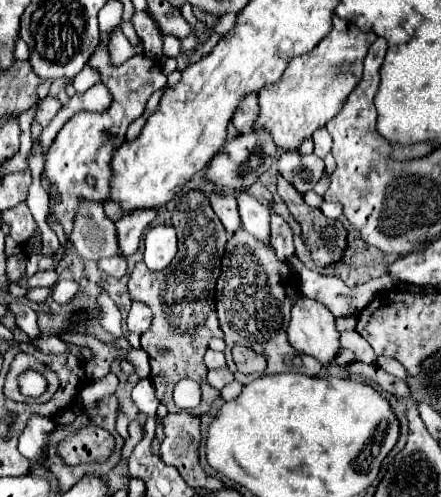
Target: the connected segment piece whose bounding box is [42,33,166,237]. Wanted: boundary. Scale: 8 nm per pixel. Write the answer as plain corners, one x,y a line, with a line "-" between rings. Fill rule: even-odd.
108,33
100,36
100,45
92,53
88,65
98,69
100,81
110,89
112,93
112,105
104,113
78,113
74,115
56,135
52,145
46,151
44,157
44,169
42,175
48,179
50,187
48,193
52,193
52,187
58,191
58,205
52,209
52,221
60,223
66,237
72,231
74,223
74,211
78,205
78,197
94,203
102,203
110,197
110,181
112,181
112,167
110,161
118,147
124,145
124,135
128,125
138,119
144,111
144,105
148,97
166,85
166,77
160,69
160,65
148,57
148,55
134,55
122,65
112,65
108,59
-
92,175
96,179
96,187
86,185
86,177

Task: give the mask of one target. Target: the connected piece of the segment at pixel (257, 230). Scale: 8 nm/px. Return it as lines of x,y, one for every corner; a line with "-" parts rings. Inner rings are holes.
242,191
238,193
238,213
242,227
258,237
260,241
268,241
268,229
270,229
270,209
266,209
256,197

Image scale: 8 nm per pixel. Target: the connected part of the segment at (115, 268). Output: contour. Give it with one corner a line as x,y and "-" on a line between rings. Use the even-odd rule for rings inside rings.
124,257
103,258
98,262
98,266
100,271
104,271
104,273
116,277
116,279
120,279
126,273
126,259
-
104,261
105,269
101,269
104,268

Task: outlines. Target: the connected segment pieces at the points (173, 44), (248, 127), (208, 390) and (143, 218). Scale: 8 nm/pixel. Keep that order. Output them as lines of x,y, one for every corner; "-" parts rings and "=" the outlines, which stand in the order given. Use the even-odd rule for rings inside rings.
170,35
170,37
164,37
164,55
166,57
178,57
180,55
180,39
=
252,93
236,109
232,123
238,133
248,133
252,131
252,123
256,121
256,117
258,117
258,95
=
188,191
180,195
178,201
182,203
172,213
172,225
178,233
176,261
172,261
172,265
160,273
152,273
144,263
136,263
128,281
128,291
132,301
146,303
154,313
150,329
142,335
142,349
150,355
150,381
156,389
156,397
166,403
170,413
180,411
172,401
172,389
180,379
190,377
202,387
202,403
190,413
202,415
208,413
220,395
220,391
206,381
204,353
210,337
224,337
216,317
214,291
228,237
224,225
212,211
210,201
202,191
=
134,209
116,223
122,253
136,253
142,233
154,221
154,217
156,209

